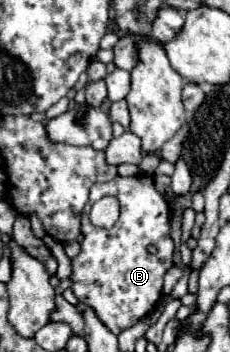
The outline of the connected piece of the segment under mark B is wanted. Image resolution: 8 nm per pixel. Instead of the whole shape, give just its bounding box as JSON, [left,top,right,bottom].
[71,177,173,335]

